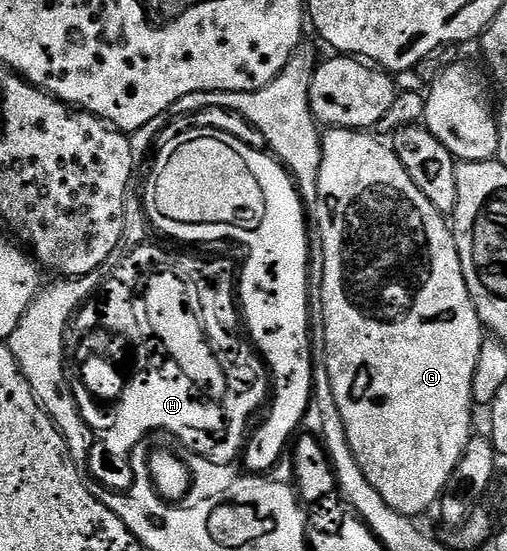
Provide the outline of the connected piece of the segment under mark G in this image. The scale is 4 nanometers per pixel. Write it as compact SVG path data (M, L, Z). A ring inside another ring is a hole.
M347 127L329 128L322 136L322 161L318 182L317 202L322 202L322 215L318 219L318 231L322 234L320 244L324 249L324 326L327 333L328 377L335 395L338 412L347 433L350 452L366 475L367 481L380 493L380 497L394 511L407 517L419 517L430 506L437 504L445 495L450 479L457 471L463 453L470 444L474 427L474 378L480 361L484 328L476 313L476 305L464 281L462 262L454 233L447 216L421 191L394 152L389 142L381 143L369 130L353 131Z

